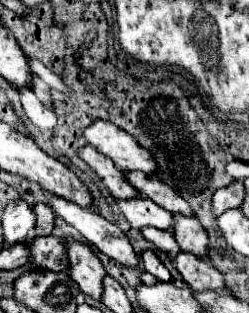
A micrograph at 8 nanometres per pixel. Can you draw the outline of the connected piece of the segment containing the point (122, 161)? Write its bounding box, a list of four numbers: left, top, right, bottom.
[84,122,156,174]

